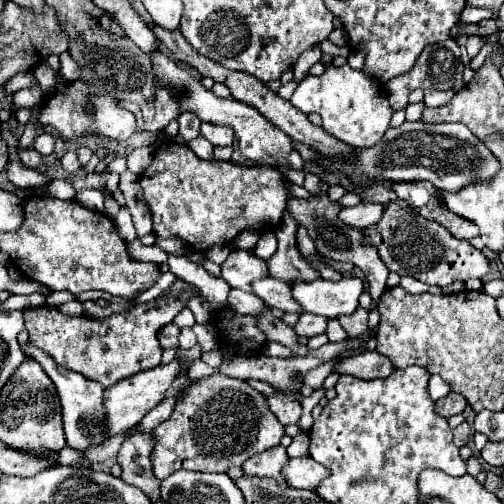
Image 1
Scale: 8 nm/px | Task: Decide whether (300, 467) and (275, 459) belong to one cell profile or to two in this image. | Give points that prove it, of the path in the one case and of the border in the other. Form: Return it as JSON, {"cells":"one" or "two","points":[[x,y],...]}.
{"cells":"two","points":[[290,487],[290,484],[287,482],[287,480],[285,480],[285,477],[283,476],[283,468],[292,459]]}

